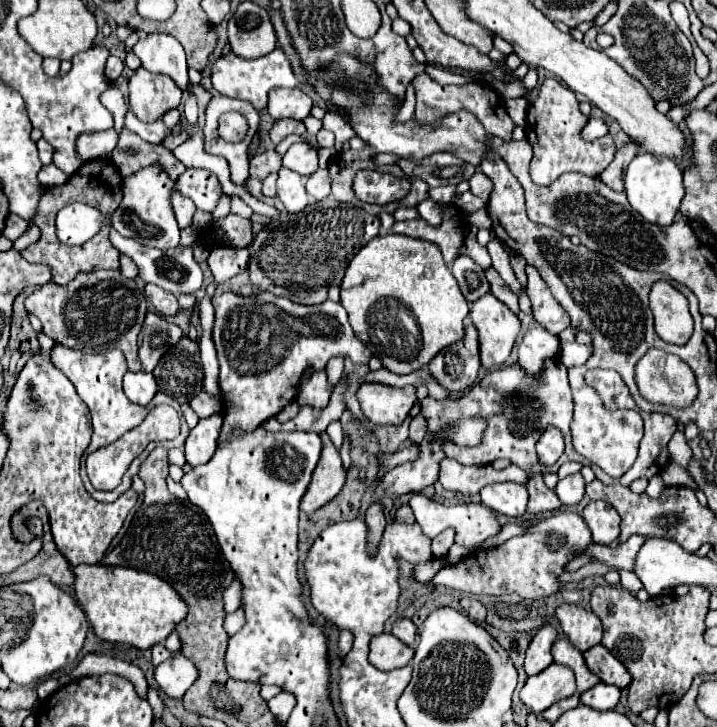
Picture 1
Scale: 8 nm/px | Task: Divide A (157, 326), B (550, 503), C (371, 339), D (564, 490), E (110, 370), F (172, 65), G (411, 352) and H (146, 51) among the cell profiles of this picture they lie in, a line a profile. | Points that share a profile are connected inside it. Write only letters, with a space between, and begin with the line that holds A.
A
B
C G
D
E
F H

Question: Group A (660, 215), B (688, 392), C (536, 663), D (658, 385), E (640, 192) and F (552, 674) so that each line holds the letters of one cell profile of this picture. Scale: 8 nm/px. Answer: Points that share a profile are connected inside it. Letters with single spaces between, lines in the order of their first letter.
A E
B D
C
F

